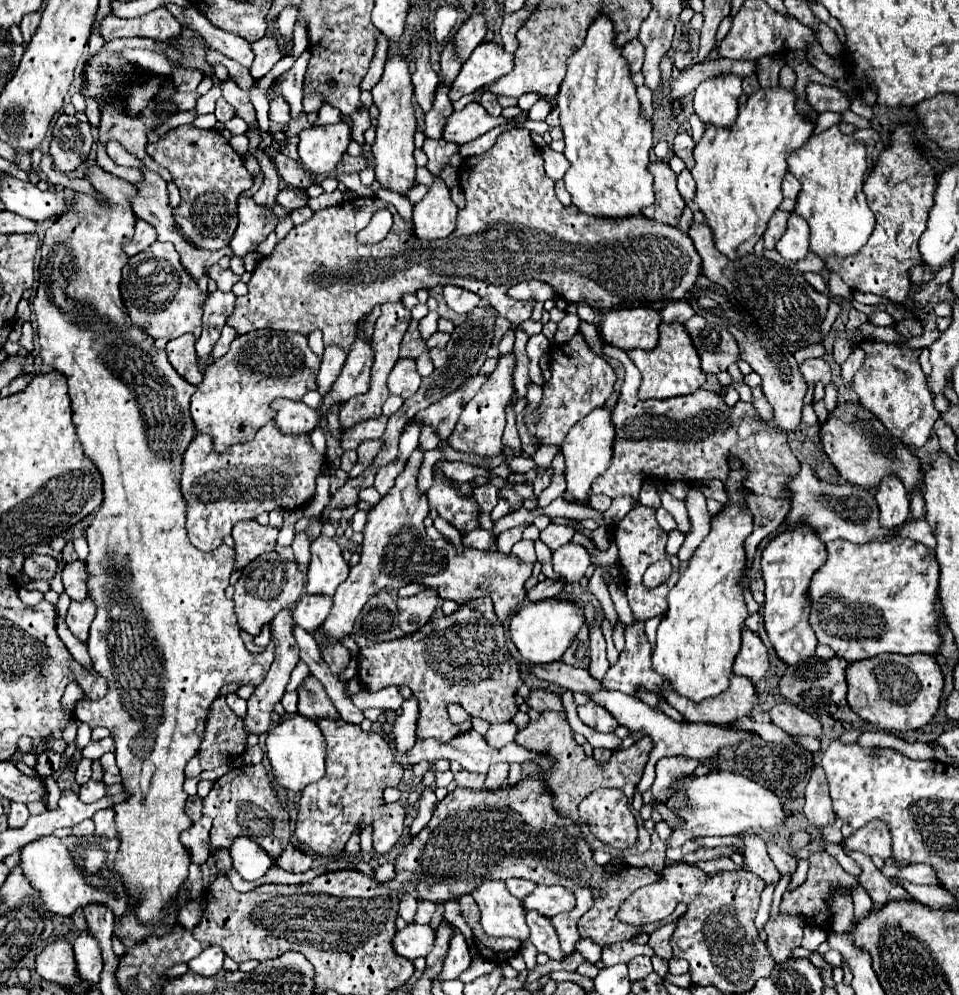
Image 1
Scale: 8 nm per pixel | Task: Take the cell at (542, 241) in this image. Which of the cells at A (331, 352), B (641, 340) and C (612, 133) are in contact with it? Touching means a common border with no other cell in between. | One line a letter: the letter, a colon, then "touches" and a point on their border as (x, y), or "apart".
A: touches (338, 345)
B: touches (625, 306)
C: touches (603, 216)

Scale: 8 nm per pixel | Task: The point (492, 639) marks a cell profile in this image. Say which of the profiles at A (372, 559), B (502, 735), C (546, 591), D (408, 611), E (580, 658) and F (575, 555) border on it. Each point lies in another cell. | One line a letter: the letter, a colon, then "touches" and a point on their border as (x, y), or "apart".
A: touches (491, 601)
B: touches (501, 721)
C: apart
D: touches (418, 629)
E: apart
F: apart

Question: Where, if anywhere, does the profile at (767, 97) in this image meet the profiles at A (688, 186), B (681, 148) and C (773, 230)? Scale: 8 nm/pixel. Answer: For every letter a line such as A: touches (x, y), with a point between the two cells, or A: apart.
A: touches (695, 186)
B: touches (692, 156)
C: touches (768, 222)

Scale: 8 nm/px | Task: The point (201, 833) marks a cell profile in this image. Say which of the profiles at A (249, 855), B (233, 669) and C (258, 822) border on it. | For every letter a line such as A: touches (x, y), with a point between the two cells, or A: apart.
A: apart
B: touches (181, 833)
C: touches (210, 830)

